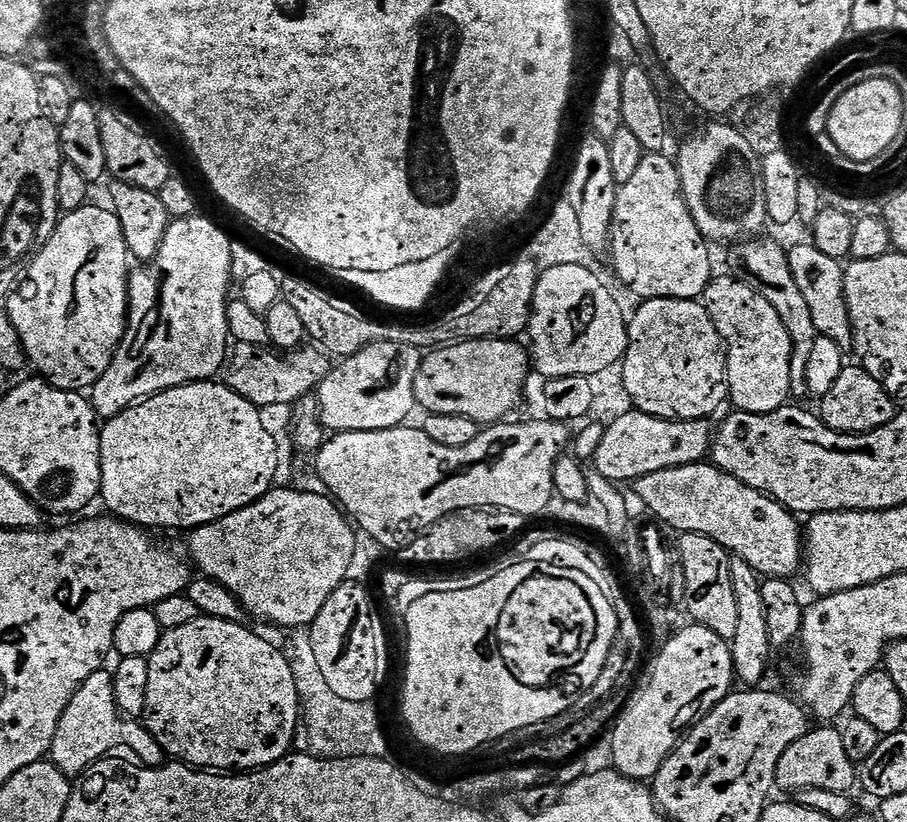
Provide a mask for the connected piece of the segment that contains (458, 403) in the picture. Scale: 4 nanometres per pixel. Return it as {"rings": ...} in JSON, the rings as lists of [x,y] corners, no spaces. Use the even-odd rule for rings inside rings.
{"rings":[[[462,340],[437,347],[421,359],[420,369],[414,382],[417,405],[433,416],[465,416],[481,426],[491,425],[505,419],[507,412],[516,408],[524,383],[530,372],[530,356],[516,340]]]}

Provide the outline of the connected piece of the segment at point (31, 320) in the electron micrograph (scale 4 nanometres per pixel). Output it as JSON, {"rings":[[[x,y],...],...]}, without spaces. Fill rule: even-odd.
{"rings":[[[89,202],[84,207],[73,212],[63,213],[52,237],[31,257],[30,263],[26,268],[28,280],[21,279],[19,281],[18,287],[11,296],[7,297],[6,307],[14,330],[18,330],[18,338],[24,347],[27,363],[29,365],[33,364],[41,372],[37,373],[47,383],[53,384],[56,388],[61,388],[67,392],[80,392],[81,390],[91,389],[92,385],[102,378],[102,374],[106,374],[110,362],[120,348],[120,343],[124,340],[124,331],[128,328],[128,277],[130,275],[128,262],[130,263],[130,255],[123,238],[120,221],[111,207],[99,208],[95,202]]]}

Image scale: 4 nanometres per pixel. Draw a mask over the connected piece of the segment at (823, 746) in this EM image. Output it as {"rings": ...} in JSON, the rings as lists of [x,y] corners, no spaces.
{"rings":[[[816,726],[804,737],[798,738],[778,761],[775,787],[789,794],[802,790],[832,790],[834,792],[853,791],[858,784],[858,768],[850,760],[843,746],[841,733],[832,726]]]}

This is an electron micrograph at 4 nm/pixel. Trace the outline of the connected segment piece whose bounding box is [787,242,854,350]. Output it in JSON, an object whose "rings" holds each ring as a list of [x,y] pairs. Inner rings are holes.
{"rings":[[[811,242],[796,244],[793,248],[789,247],[787,253],[794,281],[798,282],[798,287],[802,290],[807,305],[810,306],[811,317],[814,318],[814,326],[818,336],[825,336],[838,342],[838,346],[842,349],[851,349],[854,341],[850,314],[846,306],[846,294],[844,293],[845,265],[841,261],[828,257],[827,254],[822,254],[822,250],[818,250],[816,245]]]}

